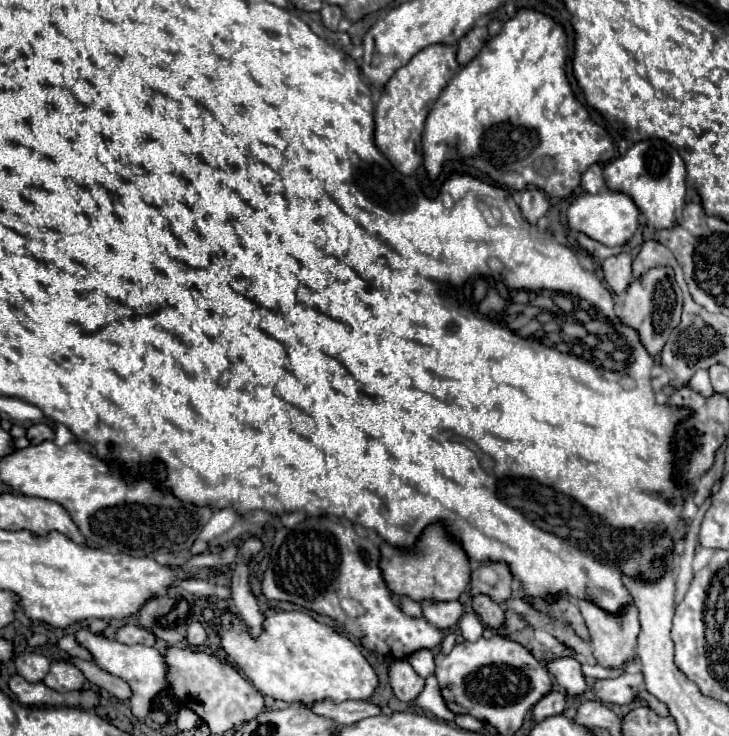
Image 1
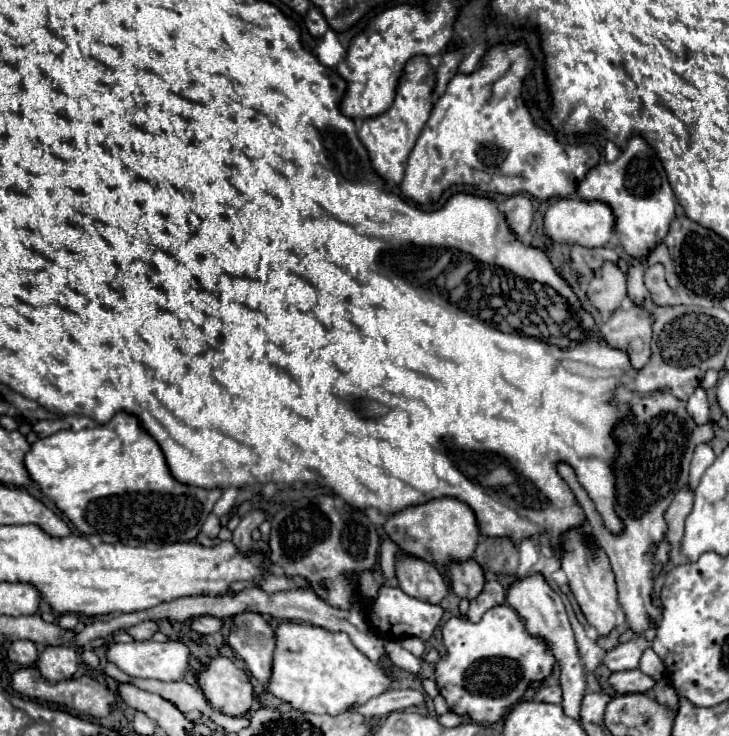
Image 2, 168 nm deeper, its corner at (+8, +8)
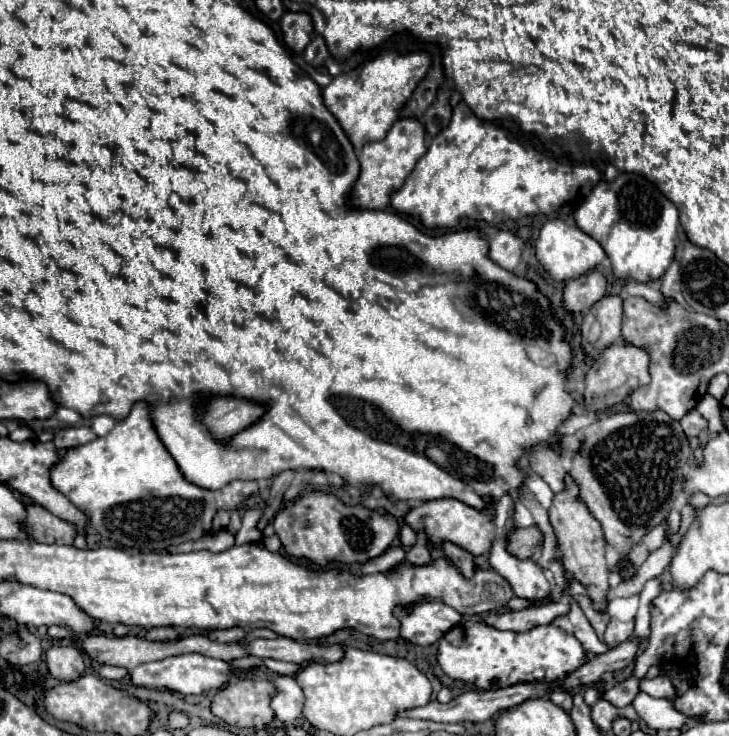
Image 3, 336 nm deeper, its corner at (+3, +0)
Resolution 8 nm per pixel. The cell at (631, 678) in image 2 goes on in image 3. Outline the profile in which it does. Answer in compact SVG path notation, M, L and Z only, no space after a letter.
M663 674L657 676L657 678L651 678L651 680L643 678L641 680L641 690L647 692L649 696L653 696L653 698L667 698L667 700L677 698L677 692L675 692L671 680L667 676L663 676Z

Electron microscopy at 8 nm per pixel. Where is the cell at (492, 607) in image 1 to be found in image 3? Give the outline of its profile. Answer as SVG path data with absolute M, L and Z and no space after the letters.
M443 542L443 552L445 556L459 568L459 572L465 576L465 578L471 578L473 572L475 572L475 562L473 562L473 556L463 550L461 546L453 544L453 542Z

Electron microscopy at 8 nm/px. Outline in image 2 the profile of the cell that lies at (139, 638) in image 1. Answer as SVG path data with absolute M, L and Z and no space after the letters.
M148 620L148 622L140 622L140 624L132 626L132 628L128 628L126 632L128 632L134 640L150 640L150 638L154 636L154 632L156 632L156 630L158 630L156 622Z

